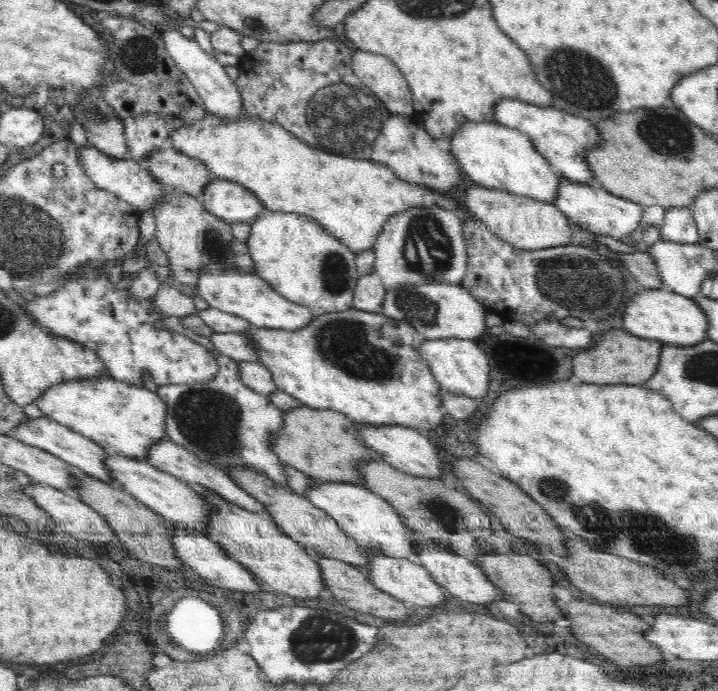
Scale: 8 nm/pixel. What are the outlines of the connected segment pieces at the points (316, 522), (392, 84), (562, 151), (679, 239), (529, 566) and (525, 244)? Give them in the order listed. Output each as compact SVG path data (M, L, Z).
M226 466L223 468L239 487L242 487L249 495L264 504L270 518L274 520L280 531L303 546L313 554L314 557L341 560L351 565L368 566L369 557L367 550L340 529L339 524L328 515L314 506L306 497L296 493L289 486L276 484L263 474L244 470L239 466Z
M354 50L355 75L385 104L394 115L413 118L413 98L401 70L387 56Z
M500 100L494 108L494 120L523 132L532 139L532 145L553 166L563 179L578 183L593 183L594 175L584 157L584 152L594 144L600 144L600 133L596 124L552 107L532 105L520 100Z
M690 207L665 209L663 221L661 240L680 244L698 242L698 227L696 227Z
M518 550L513 554L484 554L476 557L474 563L482 567L488 580L502 589L504 600L518 604L520 610L524 614L528 614L532 620L552 622L562 616L552 592L554 578L552 578L550 570L546 568L546 562L540 556L530 551L523 554L521 550Z
M471 184L461 200L477 219L504 242L517 249L538 250L575 241L575 228L569 218L552 203Z

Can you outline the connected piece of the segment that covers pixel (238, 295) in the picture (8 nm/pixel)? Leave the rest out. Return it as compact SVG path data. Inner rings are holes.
M204 266L195 286L197 294L212 308L241 316L259 328L300 330L315 316L310 307L288 300L257 274L240 272L237 268Z

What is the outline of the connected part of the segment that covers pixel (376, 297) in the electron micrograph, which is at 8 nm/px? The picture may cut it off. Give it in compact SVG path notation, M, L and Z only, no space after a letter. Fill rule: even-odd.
M376 274L364 275L356 280L352 307L364 312L380 311L387 290Z

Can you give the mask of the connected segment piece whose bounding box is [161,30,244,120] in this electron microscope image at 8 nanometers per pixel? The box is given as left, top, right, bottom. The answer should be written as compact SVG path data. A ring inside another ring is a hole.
M178 30L161 33L168 55L174 59L176 66L190 79L196 92L203 100L206 110L220 118L238 120L244 111L243 100L238 85L226 73L225 66L206 53L193 38L186 38Z

